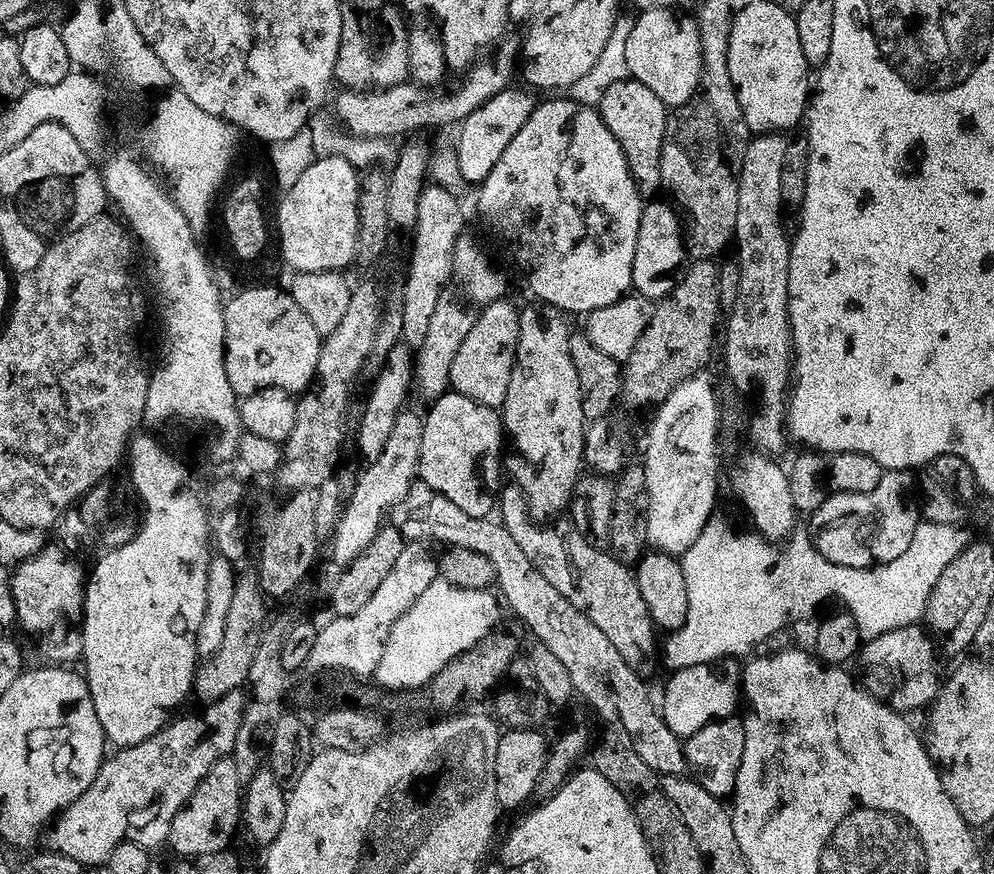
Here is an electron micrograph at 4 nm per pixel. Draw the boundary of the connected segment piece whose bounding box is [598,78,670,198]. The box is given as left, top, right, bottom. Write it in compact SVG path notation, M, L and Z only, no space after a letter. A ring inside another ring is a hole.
M627 78L615 82L606 90L599 102L598 111L602 122L606 122L610 134L618 138L626 154L640 195L645 198L655 197L662 188L662 142L668 125L669 109L658 98L658 94L654 94L654 90L642 86L642 82Z

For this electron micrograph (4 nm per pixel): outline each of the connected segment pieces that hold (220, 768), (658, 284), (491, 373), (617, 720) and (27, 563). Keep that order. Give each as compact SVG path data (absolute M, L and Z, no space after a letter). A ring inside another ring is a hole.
M223 756L198 782L198 790L190 794L190 798L174 814L174 822L170 822L170 834L167 847L172 847L180 858L207 858L216 852L225 851L228 844L236 836L236 828L242 824L242 781L238 778L238 766L234 766L231 756Z
M652 198L645 203L642 222L638 224L638 246L634 250L632 288L653 302L663 300L670 290L674 290L674 286L678 286L690 260L681 217L677 209L671 203L668 204L663 204L660 198Z
M508 298L495 300L479 309L474 326L470 326L470 334L466 334L450 365L451 391L466 394L466 398L474 398L474 402L482 402L482 406L503 409L518 350L519 317L520 308L512 305Z
M417 482L410 486L406 498L399 500L392 508L390 524L391 527L398 529L403 534L405 541L423 540L431 542L433 545L465 548L466 550L475 550L477 554L490 558L496 575L495 587L498 589L507 611L509 608L536 635L534 637L535 643L548 647L563 662L566 670L570 673L570 682L575 695L581 696L601 716L601 721L604 724L616 724L624 730L630 736L633 749L638 752L639 757L646 762L647 766L650 766L651 770L659 773L660 776L685 775L688 760L684 756L681 737L676 736L674 730L664 721L657 705L656 708L652 705L652 700L648 697L648 688L644 685L643 679L645 677L633 670L622 659L622 654L618 654L618 650L614 650L610 638L606 638L606 634L602 634L602 630L598 630L598 626L594 626L594 622L590 622L590 618L586 618L586 614L582 614L582 610L578 610L578 606L566 602L566 598L562 598L562 594L558 594L558 590L554 590L554 586L550 586L550 582L546 582L546 578L542 578L542 574L538 574L534 562L530 562L530 558L526 558L526 554L519 548L518 542L514 542L510 530L506 530L506 526L500 523L499 519L466 514L466 510L454 506L454 502L450 502L450 498L446 498L438 490L434 490L422 482Z
M46 546L36 556L29 560L22 560L10 572L10 587L12 601L16 607L16 618L19 627L24 627L32 635L34 643L40 647L45 661L56 666L64 666L68 660L79 661L82 656L82 642L80 641L80 625L84 615L84 585L86 583L86 568L83 568L72 556L67 556L65 549L60 546Z

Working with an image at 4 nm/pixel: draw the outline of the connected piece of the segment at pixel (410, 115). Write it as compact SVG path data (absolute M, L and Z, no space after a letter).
M507 40L495 49L493 60L481 59L467 69L465 80L449 96L435 96L435 91L411 82L379 90L344 90L336 100L336 116L344 123L347 133L361 138L404 138L435 124L459 125L472 111L513 83L512 71L518 68L518 44Z

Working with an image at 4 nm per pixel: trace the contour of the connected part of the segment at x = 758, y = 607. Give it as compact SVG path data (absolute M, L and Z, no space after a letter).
M710 519L694 546L679 557L686 578L688 609L686 622L662 640L662 660L664 656L668 670L724 662L727 656L747 657L787 624L806 619L831 596L841 600L841 605L858 622L861 641L878 638L886 630L898 630L898 626L915 624L923 617L930 594L946 566L970 543L967 530L960 524L921 519L906 554L889 564L855 568L840 566L822 555L812 545L807 531L793 531L784 549L758 531L749 531L735 532L726 521Z

